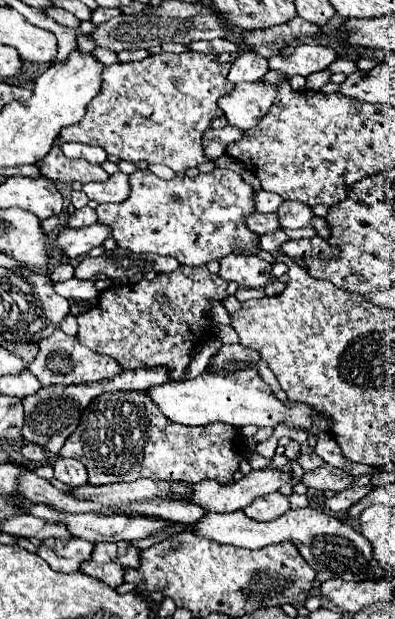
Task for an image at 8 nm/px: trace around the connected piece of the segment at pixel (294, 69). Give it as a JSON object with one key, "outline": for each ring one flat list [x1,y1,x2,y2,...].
{"outline":[[300,43,284,47,278,55,270,59,270,69,280,71,286,77,294,75,310,75,316,71,328,69,328,65,338,57,332,47,316,45,316,43]]}

